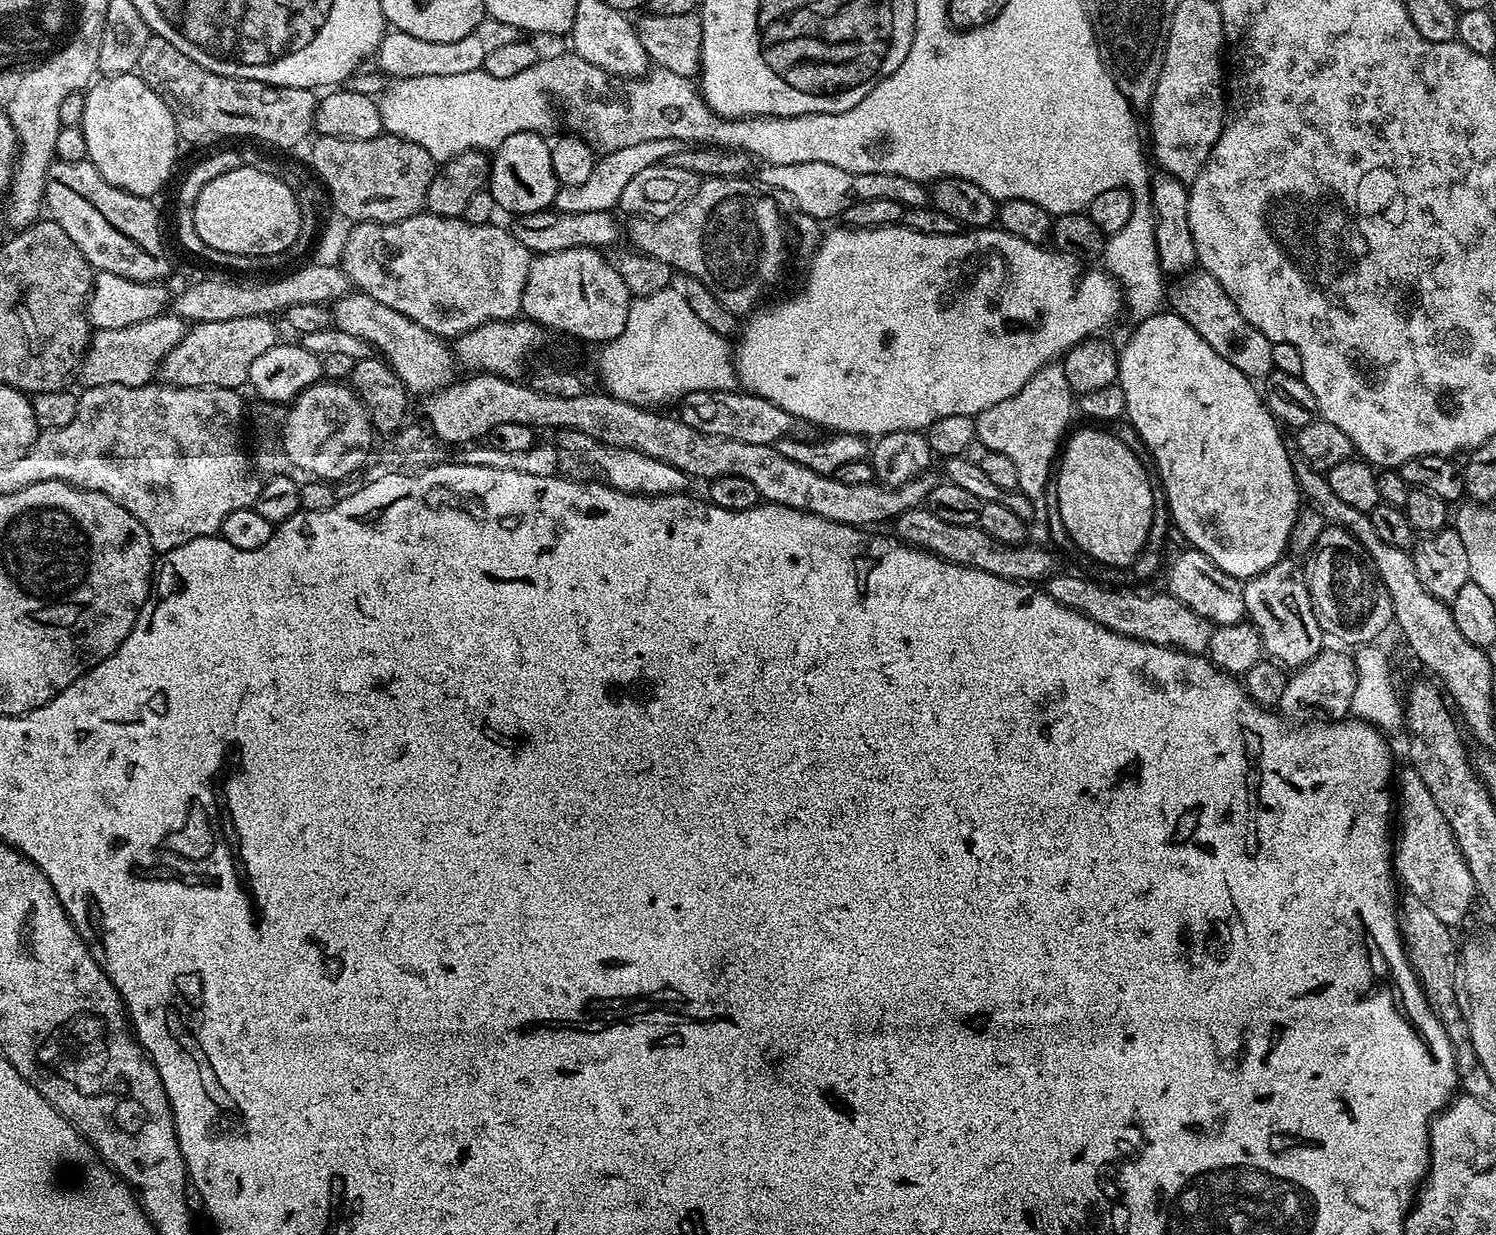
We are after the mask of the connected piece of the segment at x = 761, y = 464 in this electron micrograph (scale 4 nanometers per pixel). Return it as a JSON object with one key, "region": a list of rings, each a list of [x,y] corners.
{"region":[[[472,374],[467,378],[469,380],[464,380],[461,384],[453,382],[447,388],[440,388],[423,401],[423,404],[425,403],[424,416],[428,419],[427,427],[439,441],[448,446],[450,444],[471,445],[473,442],[487,437],[488,431],[494,426],[502,426],[502,422],[514,422],[533,430],[569,428],[594,438],[600,444],[609,444],[612,448],[633,448],[650,458],[658,458],[662,462],[682,470],[689,478],[704,476],[705,481],[713,480],[716,476],[746,478],[746,482],[753,484],[754,490],[758,490],[760,497],[769,504],[797,508],[839,524],[853,526],[880,526],[876,524],[882,523],[883,520],[895,521],[896,517],[902,515],[907,508],[921,507],[927,501],[928,492],[934,483],[933,477],[930,478],[930,475],[924,474],[917,479],[906,481],[900,487],[885,487],[879,482],[862,486],[846,486],[846,482],[838,482],[832,476],[823,476],[806,466],[798,466],[798,462],[790,462],[790,458],[786,458],[786,454],[782,454],[771,444],[754,446],[750,442],[734,442],[733,440],[723,440],[717,436],[707,436],[698,430],[690,430],[690,426],[686,426],[686,422],[682,422],[675,415],[659,416],[656,413],[659,411],[619,400],[603,390],[597,390],[597,392],[586,390],[582,394],[578,394],[578,398],[554,398],[550,394],[538,394],[533,388],[529,388],[527,383],[517,382],[507,376]]]}

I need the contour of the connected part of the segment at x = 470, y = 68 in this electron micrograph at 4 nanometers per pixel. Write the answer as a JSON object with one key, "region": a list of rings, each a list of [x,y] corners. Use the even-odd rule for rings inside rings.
{"region":[[[485,18],[466,34],[466,38],[458,38],[458,42],[426,42],[422,38],[414,38],[414,34],[385,31],[380,46],[374,53],[375,67],[389,78],[405,80],[430,74],[470,74],[479,72],[484,67],[486,54],[496,48],[506,46],[510,42],[522,39],[522,32],[505,22]]]}

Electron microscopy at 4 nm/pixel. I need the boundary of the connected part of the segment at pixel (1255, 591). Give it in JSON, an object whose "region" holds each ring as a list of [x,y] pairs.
{"region":[[[1285,558],[1262,570],[1262,574],[1243,581],[1243,585],[1244,611],[1258,630],[1261,649],[1276,664],[1288,670],[1297,670],[1310,663],[1325,647],[1326,637],[1318,626],[1303,567],[1291,558]]]}

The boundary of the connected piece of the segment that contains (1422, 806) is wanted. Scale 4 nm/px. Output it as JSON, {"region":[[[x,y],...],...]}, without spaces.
{"region":[[[1408,766],[1400,776],[1400,800],[1398,796],[1398,820],[1400,816],[1400,837],[1394,840],[1394,855],[1392,866],[1395,875],[1405,884],[1407,895],[1413,896],[1422,902],[1427,909],[1439,914],[1446,912],[1468,912],[1472,903],[1477,903],[1478,893],[1476,883],[1470,870],[1461,867],[1462,860],[1460,847],[1456,845],[1454,834],[1450,830],[1446,818],[1442,818],[1442,810],[1438,810],[1438,802],[1434,802],[1434,794],[1426,790],[1426,782],[1416,772],[1415,768]]]}

